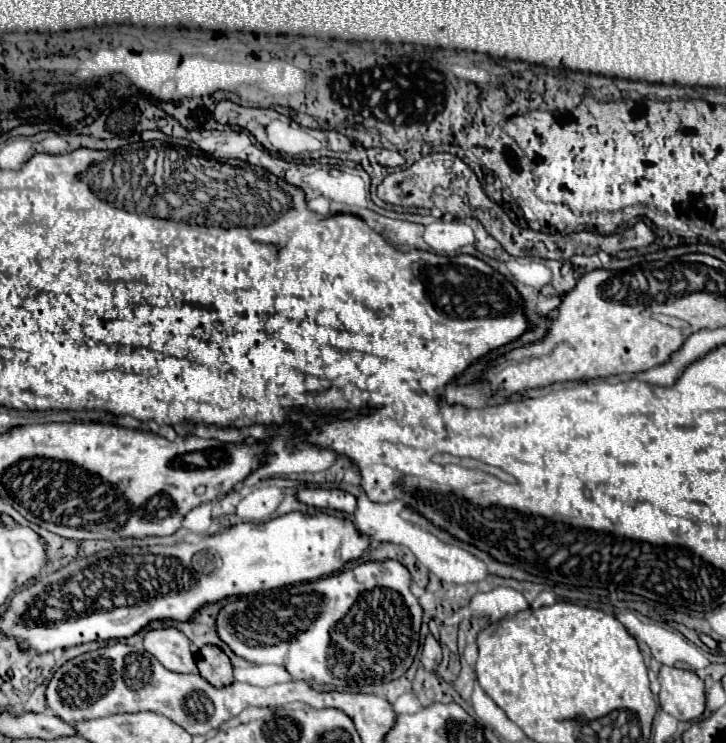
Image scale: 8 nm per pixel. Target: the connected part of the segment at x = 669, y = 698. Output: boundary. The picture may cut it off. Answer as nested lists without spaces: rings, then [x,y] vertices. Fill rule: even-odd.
[[[662,666],[658,672],[660,708],[682,722],[698,720],[706,706],[704,682],[690,670]]]

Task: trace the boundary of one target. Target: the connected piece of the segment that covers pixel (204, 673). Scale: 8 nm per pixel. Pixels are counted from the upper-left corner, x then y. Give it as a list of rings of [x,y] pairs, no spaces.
[[[204,646],[196,652],[196,662],[200,676],[208,680],[214,686],[230,686],[232,676],[232,664],[230,658],[218,648],[218,646]]]

